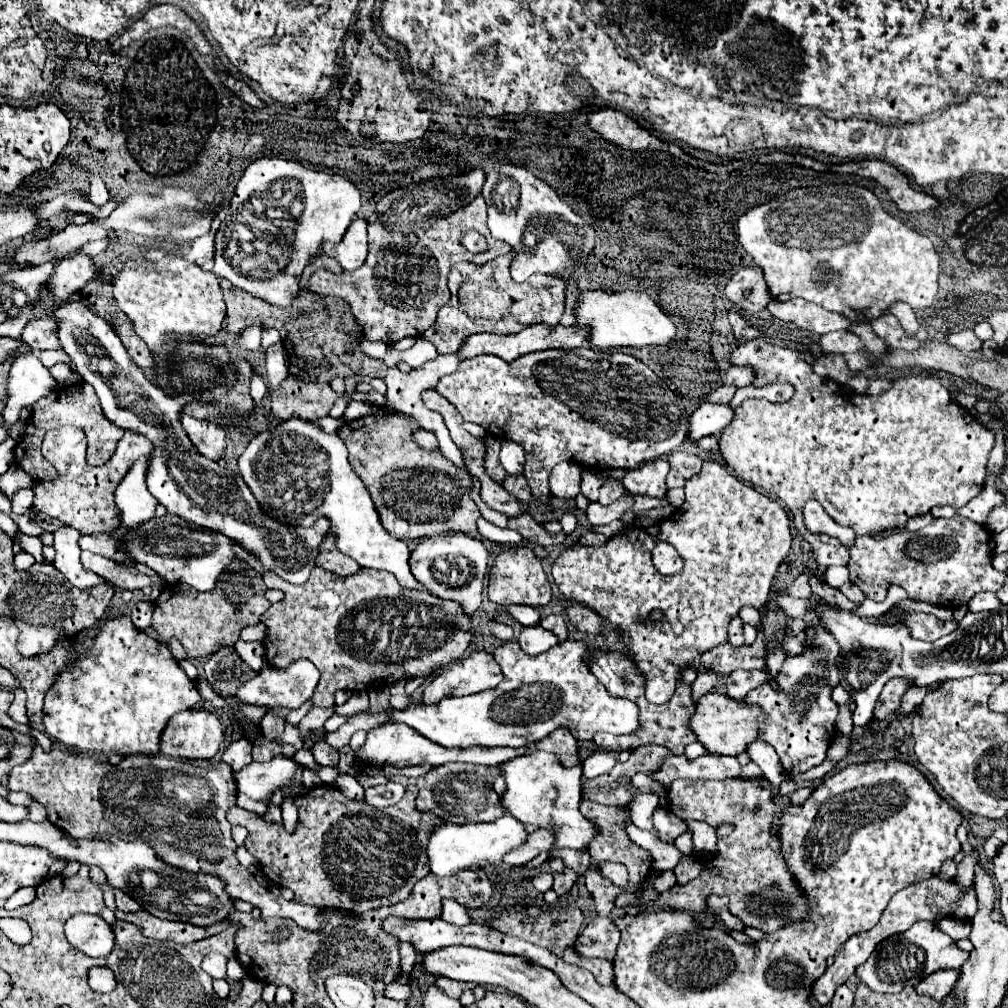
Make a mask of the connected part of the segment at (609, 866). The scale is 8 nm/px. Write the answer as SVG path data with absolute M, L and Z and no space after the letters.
M601 862L599 866L597 866L597 870L605 876L605 878L609 878L615 886L619 886L619 888L625 888L627 886L627 880L629 880L629 876L627 876L627 868L623 866L623 864L613 864L613 862Z

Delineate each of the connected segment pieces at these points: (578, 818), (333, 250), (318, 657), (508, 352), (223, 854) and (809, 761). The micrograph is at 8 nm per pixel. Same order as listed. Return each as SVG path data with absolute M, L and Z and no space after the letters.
M535 750L527 756L517 756L501 766L503 778L507 782L507 792L503 794L503 806L523 824L533 824L555 832L553 848L575 848L587 850L591 838L597 838L597 826L587 820L581 810L581 766L565 768L553 752Z
M355 218L339 244L323 244L323 254L335 258L343 270L359 268L367 258L367 220Z
M315 566L305 584L291 584L275 572L263 572L263 582L267 588L285 592L283 602L271 604L263 614L263 624L267 626L267 636L263 640L267 662L285 668L299 658L311 660L321 672L321 682L311 696L315 706L333 706L333 694L337 690L365 692L371 688L385 688L397 680L427 678L435 670L463 658L473 638L471 616L465 614L459 602L443 600L425 590L401 588L391 572L361 568L357 574L339 576Z
M533 324L531 328L523 328L523 332L519 334L475 334L469 336L463 344L463 348L459 350L461 358L473 358L479 354L493 354L503 358L505 362L513 362L515 358L529 354L529 352L537 352L537 350L549 350L549 348L579 348L587 344L587 328L579 328L579 326L549 326L549 324Z
M51 748L49 752L45 752L45 750L35 750L35 752L31 754L31 758L29 758L25 764L13 768L13 774L9 774L9 788L15 790L15 792L17 792L17 790L23 790L23 792L31 794L39 804L43 804L43 806L47 808L47 818L51 820L51 824L55 824L55 826L61 828L63 832L71 834L73 838L97 836L99 832L111 832L111 836L121 836L121 840L143 840L145 844L151 844L151 848L155 848L155 854L157 854L165 864L171 864L171 866L175 866L175 868L183 868L185 872L207 872L207 874L219 876L219 878L227 884L229 896L241 898L241 900L245 900L245 902L249 902L249 904L253 904L253 906L259 906L259 908L261 908L261 918L269 918L269 916L287 916L287 918L293 918L293 920L295 920L301 928L305 928L305 930L321 930L321 926L323 926L323 922L325 922L325 920L323 920L323 914L321 914L315 906L303 906L303 904L297 904L297 902L287 902L287 900L283 900L283 898L275 898L267 888L263 888L263 886L255 880L255 876L253 876L249 870L245 870L245 868L239 864L239 860L237 860L237 856L235 856L237 844L235 844L235 840L231 838L231 824L225 822L225 812L227 812L231 806L235 806L235 772L233 772L233 768L231 768L229 764L225 764L223 760L221 760L221 762L215 762L215 764L207 764L207 766L195 766L195 764L191 764L191 762L185 762L185 760L179 760L179 758L167 758L167 756L153 756L153 760L151 760L149 756L129 756L129 758L125 758L121 764L111 766L111 764L107 764L107 762L97 762L97 764L95 764L95 760L89 758L89 756L65 754L65 752L61 752L59 748Z
M811 620L809 624L811 640L807 640L803 654L793 656L783 664L775 680L779 690L775 690L773 684L763 684L743 698L743 702L759 704L767 712L767 720L759 728L759 738L777 750L781 764L789 774L805 772L825 760L827 746L835 736L835 718L839 714L839 704L831 698L831 692L839 684L837 658L841 648L835 636L831 636L819 620Z

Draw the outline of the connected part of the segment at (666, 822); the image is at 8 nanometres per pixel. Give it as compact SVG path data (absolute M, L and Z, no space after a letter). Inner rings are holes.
M663 808L655 810L653 824L659 830L659 836L663 842L673 842L677 836L681 836L689 830L689 826L681 818L677 818L671 810L663 810Z

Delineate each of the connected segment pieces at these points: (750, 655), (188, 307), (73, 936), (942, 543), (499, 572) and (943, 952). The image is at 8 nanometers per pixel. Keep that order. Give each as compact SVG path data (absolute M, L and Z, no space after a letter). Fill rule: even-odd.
M759 632L759 638L755 644L751 646L743 646L743 648L733 648L731 644L723 644L717 646L713 650L703 653L700 657L701 664L707 669L717 674L727 676L733 670L753 670L753 668L761 668L765 670L765 642L763 642L763 634Z
M165 254L149 266L123 266L113 280L113 296L155 356L169 354L187 336L215 336L225 316L219 278L177 254Z
M71 916L65 924L65 936L73 948L91 958L109 956L115 948L115 932L101 916Z
M963 516L961 538L943 538L943 530L943 524L933 522L927 532L923 532L923 536L929 538L903 538L903 532L897 534L901 538L895 538L895 532L885 536L857 536L855 546L849 550L851 560L847 568L851 582L857 584L865 596L875 602L883 602L887 588L891 584L899 584L911 598L933 602L945 608L967 604L971 596L983 590L997 592L1005 582L1005 572L995 570L991 564L991 534L981 524L975 524ZM959 550L967 550L967 554L953 554Z
M509 546L495 556L495 562L489 572L489 600L495 604L527 604L527 606L545 606L551 602L551 586L543 572L539 558L527 546Z
M919 922L905 932L879 942L873 956L865 964L861 964L855 970L855 974L859 982L867 984L873 992L895 994L895 992L901 992L903 986L907 984L915 986L917 978L925 978L945 968L959 970L965 962L967 962L967 952L963 952L949 934L941 932L933 922Z

